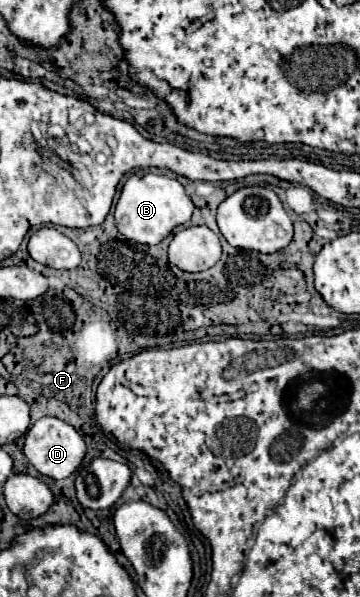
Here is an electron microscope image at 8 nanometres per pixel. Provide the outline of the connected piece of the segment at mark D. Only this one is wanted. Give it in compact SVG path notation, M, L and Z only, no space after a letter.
M43 416L25 432L23 452L25 452L27 460L43 476L49 476L49 478L55 478L55 480L63 480L63 478L71 476L79 468L79 464L83 462L85 442L77 434L77 430L73 426L69 426L67 422L63 422L63 420L55 418L55 416Z

